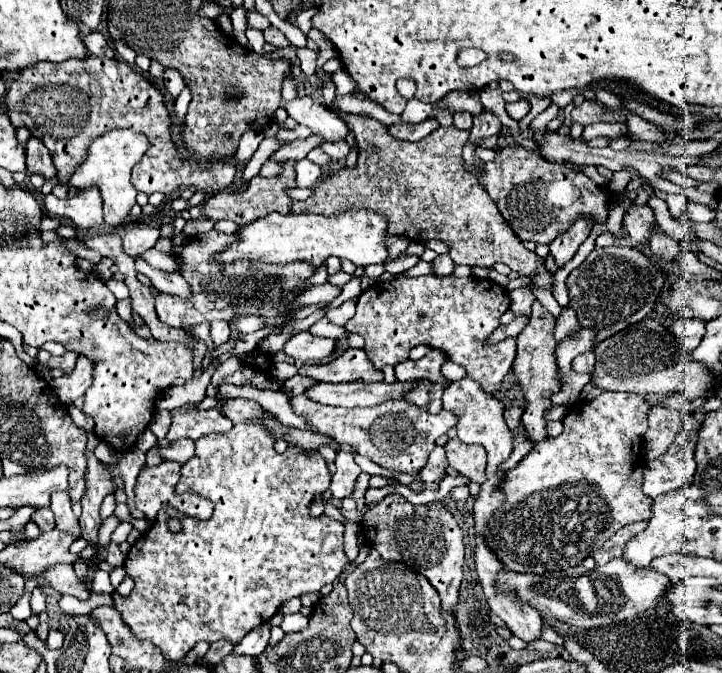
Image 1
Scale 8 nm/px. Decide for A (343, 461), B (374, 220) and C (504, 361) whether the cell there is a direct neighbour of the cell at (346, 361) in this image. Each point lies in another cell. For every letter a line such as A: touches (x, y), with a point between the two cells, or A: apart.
A: apart
B: apart
C: touches (370, 360)

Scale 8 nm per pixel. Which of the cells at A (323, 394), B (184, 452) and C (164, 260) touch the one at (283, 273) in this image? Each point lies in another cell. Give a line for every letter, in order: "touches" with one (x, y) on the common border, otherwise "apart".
A: apart
B: apart
C: touches (178, 265)

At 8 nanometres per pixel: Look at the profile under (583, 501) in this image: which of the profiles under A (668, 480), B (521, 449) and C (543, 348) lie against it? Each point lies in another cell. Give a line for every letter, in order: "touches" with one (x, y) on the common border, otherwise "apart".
A: touches (641, 483)
B: touches (522, 459)
C: touches (541, 442)

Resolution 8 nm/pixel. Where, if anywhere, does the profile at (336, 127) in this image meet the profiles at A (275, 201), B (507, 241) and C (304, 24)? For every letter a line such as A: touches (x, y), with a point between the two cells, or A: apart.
A: apart
B: touches (342, 120)
C: apart

